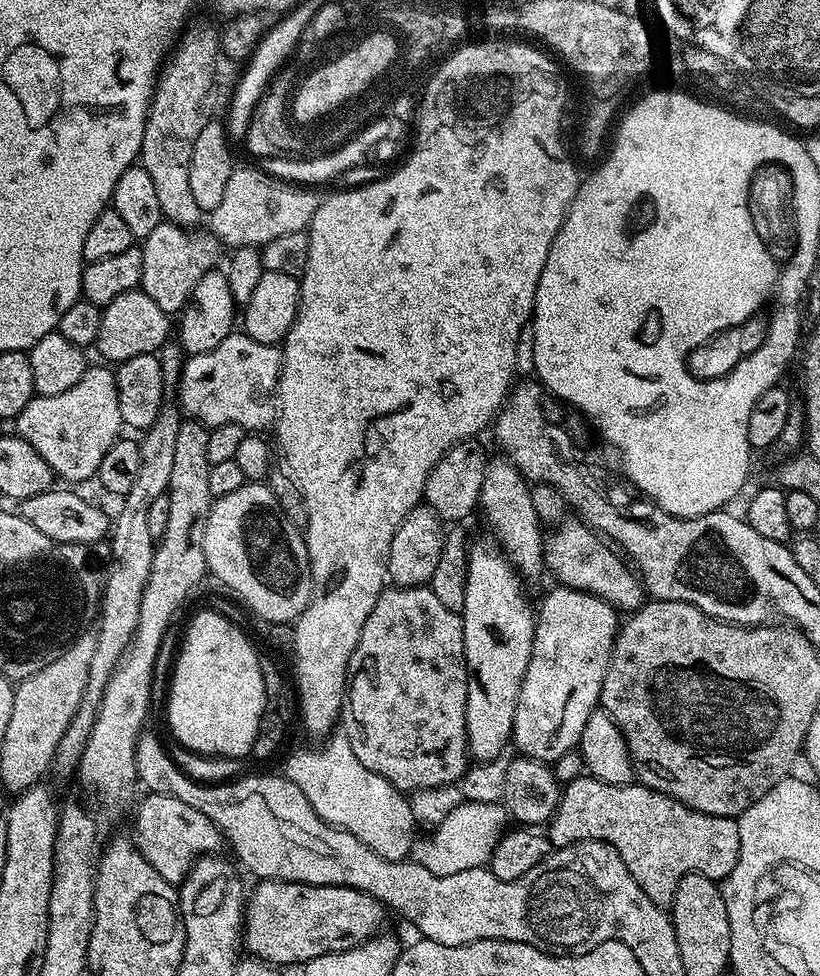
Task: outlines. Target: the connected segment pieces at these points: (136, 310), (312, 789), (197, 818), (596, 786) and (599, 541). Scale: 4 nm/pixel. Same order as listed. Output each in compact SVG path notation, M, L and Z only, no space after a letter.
M133 290L126 294L118 294L114 302L103 305L98 326L98 338L94 345L95 351L100 351L101 361L118 365L124 360L138 358L138 354L159 353L163 344L169 343L168 336L169 313L162 311L151 300L150 294Z
M332 734L321 744L324 744L321 748L294 753L288 765L282 768L283 775L294 782L302 794L306 794L306 802L314 806L327 824L354 834L354 838L366 842L366 846L370 846L370 850L382 858L405 859L414 847L415 832L418 831L416 819L408 805L409 797L386 782L382 774L366 770L366 766L362 766L354 755L347 736Z
M153 792L145 797L144 801L139 801L140 809L139 804L135 809L134 846L146 858L146 862L150 862L150 866L154 866L154 870L158 870L162 878L166 878L166 882L179 886L200 857L219 853L226 841L218 826L214 826L214 822L210 822L210 818L202 814L202 810L186 806L186 802L178 802L178 798L169 796L166 792Z
M587 774L579 776L571 780L569 784L563 785L560 793L560 804L556 808L554 817L555 823L560 823L564 828L584 828L582 832L585 840L601 840L610 846L614 846L614 850L618 850L618 854L622 858L622 862L626 862L626 870L630 870L630 874L634 874L634 878L638 882L638 886L642 886L642 890L658 905L671 905L678 882L686 874L691 872L702 872L706 878L722 882L734 870L734 866L740 857L740 835L738 834L738 823L731 816L715 816L714 814L702 814L698 810L694 810L690 806L686 806L682 802L678 802L674 798L670 798L661 792L650 790L645 784L633 782L630 784L607 784L601 780L596 780L594 777Z
M579 518L565 519L547 533L544 566L549 573L553 572L560 579L557 581L563 587L594 594L621 613L631 614L645 603L644 586L640 583L639 575L630 567L629 561L605 537Z

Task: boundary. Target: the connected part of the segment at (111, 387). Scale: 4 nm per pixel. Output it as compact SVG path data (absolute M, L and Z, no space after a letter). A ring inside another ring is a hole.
M85 367L82 378L78 378L78 382L74 382L74 386L70 386L70 390L65 390L63 394L33 396L32 400L26 402L26 406L16 415L14 421L18 435L26 442L30 442L30 446L34 446L38 454L42 454L42 458L46 460L59 479L61 476L62 479L69 480L69 482L64 482L72 486L80 486L76 484L90 479L91 476L93 479L99 473L102 458L106 458L106 450L110 450L110 446L114 446L114 442L122 436L120 428L122 429L124 419L118 410L116 373L111 367L100 367L104 368Z

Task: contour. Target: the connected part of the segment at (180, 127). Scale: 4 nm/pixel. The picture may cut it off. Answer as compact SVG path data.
M189 23L184 31L178 37L178 43L173 47L170 55L165 59L159 76L156 77L156 91L152 93L152 101L148 107L148 117L144 123L144 133L142 134L142 146L140 147L139 167L146 170L146 174L150 174L151 180L154 182L156 197L158 198L158 206L162 206L162 217L167 223L177 224L180 228L189 230L195 229L199 220L202 220L202 213L198 206L198 201L194 199L194 193L190 190L190 158L194 154L194 142L198 142L198 134L202 134L202 126L209 124L217 115L216 113L216 56L218 60L218 49L220 47L220 38L217 29L211 28L208 24Z

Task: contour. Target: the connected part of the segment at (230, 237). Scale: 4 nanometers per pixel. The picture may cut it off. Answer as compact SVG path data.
M260 166L233 167L230 178L226 178L226 190L222 190L222 199L207 217L207 227L225 249L260 248L282 234L307 229L321 202L319 195L315 196L308 191L312 190L266 175Z

